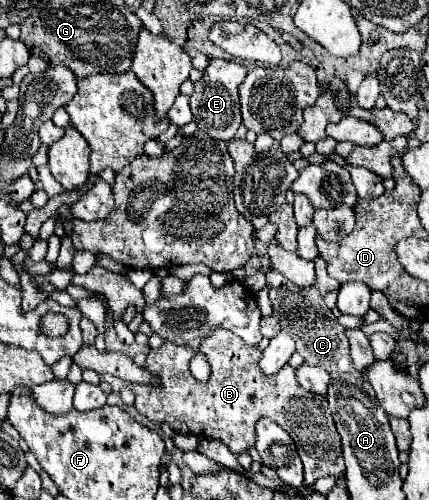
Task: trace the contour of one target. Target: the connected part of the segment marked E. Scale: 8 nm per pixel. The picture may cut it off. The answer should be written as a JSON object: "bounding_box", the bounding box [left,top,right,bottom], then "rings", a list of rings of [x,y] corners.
{"bounding_box":[191,60,247,142],"rings":[[[211,60],[209,66],[203,70],[199,82],[195,82],[195,92],[191,96],[191,110],[193,118],[201,132],[209,134],[211,138],[229,142],[237,128],[241,126],[241,108],[239,108],[239,84],[243,82],[247,68],[237,62],[227,60]]]}

